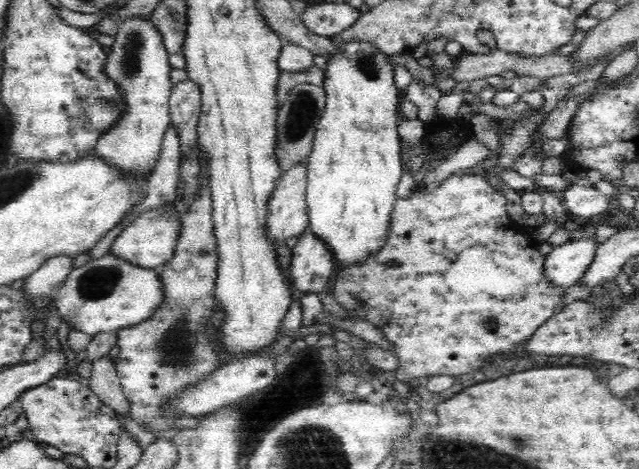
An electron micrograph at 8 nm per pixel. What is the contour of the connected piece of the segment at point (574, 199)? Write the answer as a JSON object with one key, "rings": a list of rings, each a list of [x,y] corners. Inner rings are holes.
{"rings":[[[571,184],[563,193],[563,203],[568,216],[572,220],[588,220],[594,215],[603,213],[608,200],[593,184]]]}

